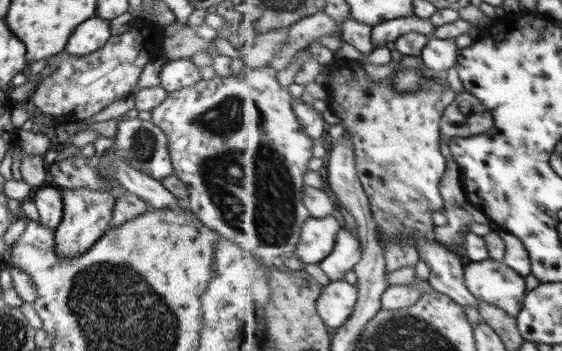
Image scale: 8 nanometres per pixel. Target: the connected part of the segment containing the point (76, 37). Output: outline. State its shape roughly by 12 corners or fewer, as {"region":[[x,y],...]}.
{"region":[[110,21],[81,22],[63,48],[84,56],[110,36]]}

